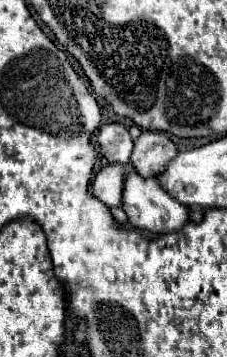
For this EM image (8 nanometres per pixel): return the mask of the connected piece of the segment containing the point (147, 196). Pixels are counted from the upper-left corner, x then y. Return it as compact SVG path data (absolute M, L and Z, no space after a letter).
M130 173L128 179L124 181L122 209L126 211L126 215L134 227L142 227L142 229L148 229L154 233L172 233L172 231L182 229L190 221L188 207L182 205L180 201L172 199L164 191L164 187L160 185L158 179L142 179L136 173Z

